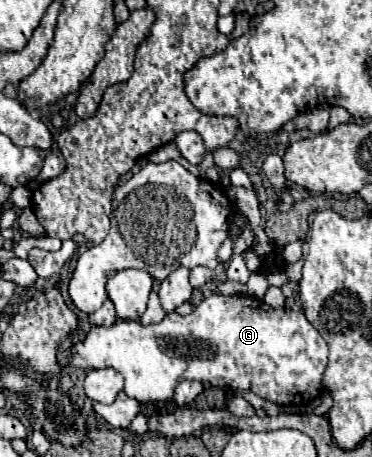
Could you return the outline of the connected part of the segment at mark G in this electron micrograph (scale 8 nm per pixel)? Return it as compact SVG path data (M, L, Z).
M213 294L213 296L207 296L197 308L193 314L189 316L181 316L181 314L167 314L159 324L149 324L149 326L143 326L141 322L137 320L117 320L111 328L103 328L103 326L95 326L91 328L91 332L87 334L87 338L79 344L73 346L73 364L77 368L85 368L85 370L93 370L93 368L115 368L123 374L125 378L125 394L129 398L135 398L139 402L165 402L165 400L171 400L173 398L173 390L177 386L177 382L183 378L187 380L201 380L203 384L211 384L211 386L219 386L219 388L231 388L235 392L241 392L241 390L251 390L255 392L257 396L261 396L263 400L269 400L269 402L275 402L275 404L303 404L305 400L309 402L311 398L317 398L323 390L321 386L321 376L325 372L325 366L327 366L327 342L321 338L321 334L309 324L309 320L305 318L303 312L293 312L289 308L271 308L267 306L263 300L259 298L249 298L249 296L225 296L225 294Z

